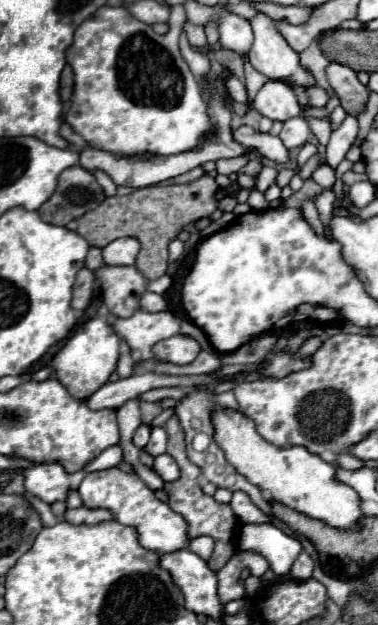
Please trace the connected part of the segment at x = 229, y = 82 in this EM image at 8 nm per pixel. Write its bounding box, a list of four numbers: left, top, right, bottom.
[226,70,248,102]

